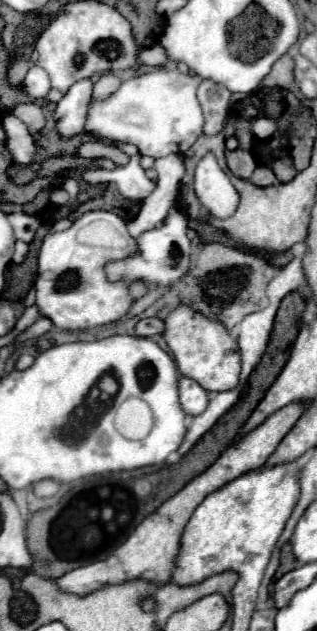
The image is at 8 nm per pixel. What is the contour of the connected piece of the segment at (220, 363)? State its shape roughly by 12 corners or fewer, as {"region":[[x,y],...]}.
{"region":[[179,305],[165,319],[181,375],[205,391],[237,385],[241,357],[223,323]]}

